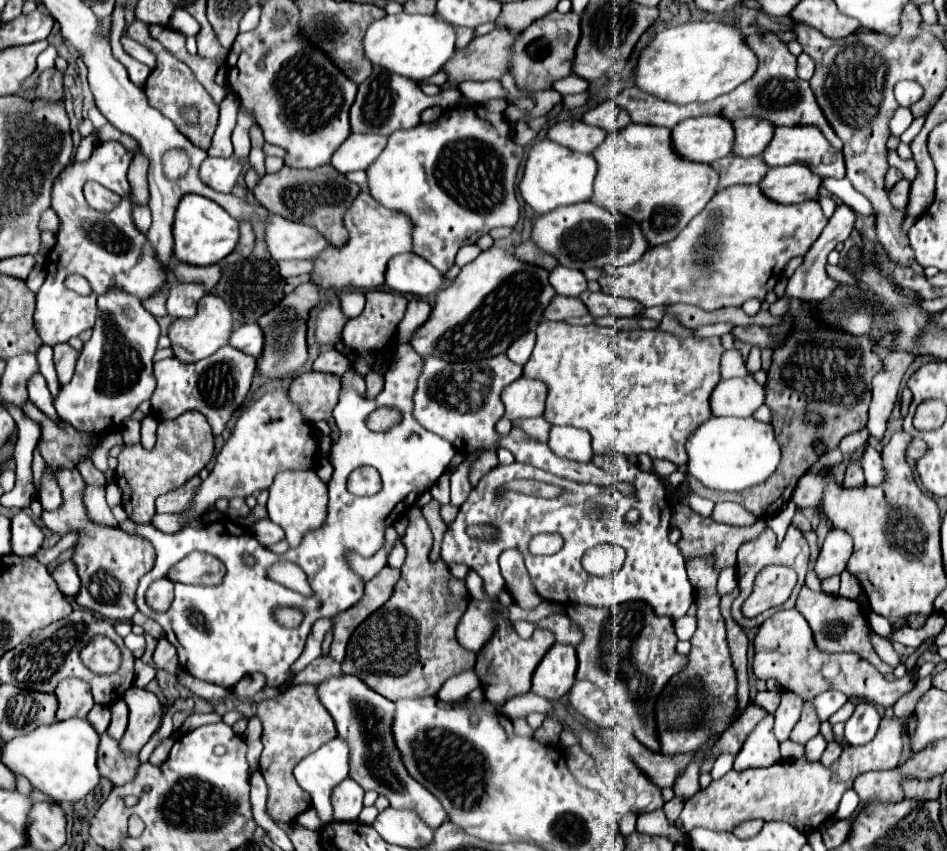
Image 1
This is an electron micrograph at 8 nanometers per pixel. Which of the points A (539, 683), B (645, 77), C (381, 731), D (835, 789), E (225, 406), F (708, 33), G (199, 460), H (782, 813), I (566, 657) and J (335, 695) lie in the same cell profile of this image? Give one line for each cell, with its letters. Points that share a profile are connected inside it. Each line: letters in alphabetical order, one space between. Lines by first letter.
A I
B F
C J
D H
E
G

